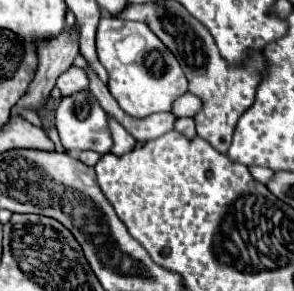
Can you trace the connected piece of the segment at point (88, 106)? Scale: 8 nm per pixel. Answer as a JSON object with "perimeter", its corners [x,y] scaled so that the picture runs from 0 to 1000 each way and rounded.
{"perimeter":[[[276,309],[241,330],[207,337],[207,351],[187,378],[187,433],[201,454],[207,495],[235,522],[323,515],[337,529],[364,529],[384,509],[384,467],[378,467],[364,385],[344,371],[344,357],[323,344],[323,330],[303,309]]]}

